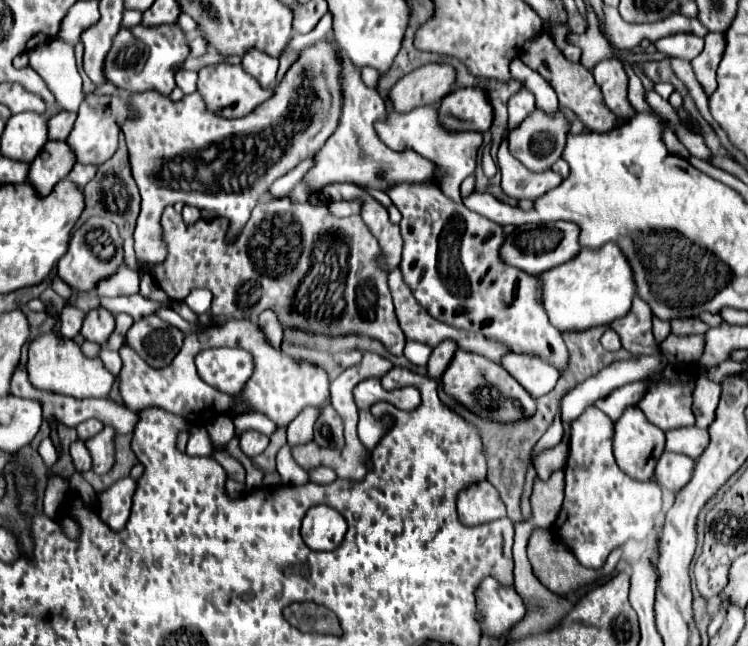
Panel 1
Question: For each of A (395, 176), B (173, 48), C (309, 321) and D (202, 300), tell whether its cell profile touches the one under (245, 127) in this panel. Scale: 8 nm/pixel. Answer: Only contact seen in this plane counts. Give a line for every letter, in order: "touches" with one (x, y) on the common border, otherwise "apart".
A: touches (340, 87)
B: touches (150, 90)
C: touches (160, 262)
D: apart

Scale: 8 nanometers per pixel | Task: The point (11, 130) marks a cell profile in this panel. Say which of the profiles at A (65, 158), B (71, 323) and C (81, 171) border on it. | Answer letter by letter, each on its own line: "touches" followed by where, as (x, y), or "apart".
A: touches (40, 151)
B: apart
C: apart

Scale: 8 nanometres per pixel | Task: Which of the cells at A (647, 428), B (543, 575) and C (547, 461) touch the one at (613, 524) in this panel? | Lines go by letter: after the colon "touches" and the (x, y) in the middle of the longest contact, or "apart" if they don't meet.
A: touches (618, 464)
B: touches (568, 547)
C: touches (567, 455)

